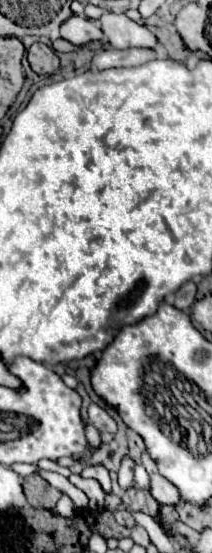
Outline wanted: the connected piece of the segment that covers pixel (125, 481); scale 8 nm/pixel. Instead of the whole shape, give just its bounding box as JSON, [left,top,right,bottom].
[118,457,134,489]

